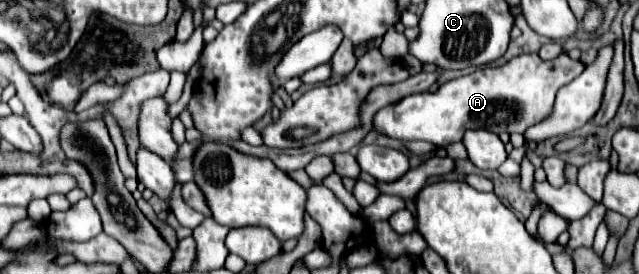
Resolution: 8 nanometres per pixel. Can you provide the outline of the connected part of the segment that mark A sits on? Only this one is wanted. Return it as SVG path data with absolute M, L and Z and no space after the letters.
M538 53L518 55L502 67L482 67L470 75L452 79L452 81L440 85L438 91L424 91L424 93L408 95L398 105L388 105L388 107L380 109L374 115L374 127L378 133L400 139L400 141L416 141L418 139L418 141L428 141L434 145L448 145L452 141L462 141L462 135L468 127L470 129L486 129L496 135L500 135L502 131L524 133L528 127L532 127L552 115L558 89L568 85L582 71L584 71L584 63L570 59L566 53L552 61L542 61L538 57Z

